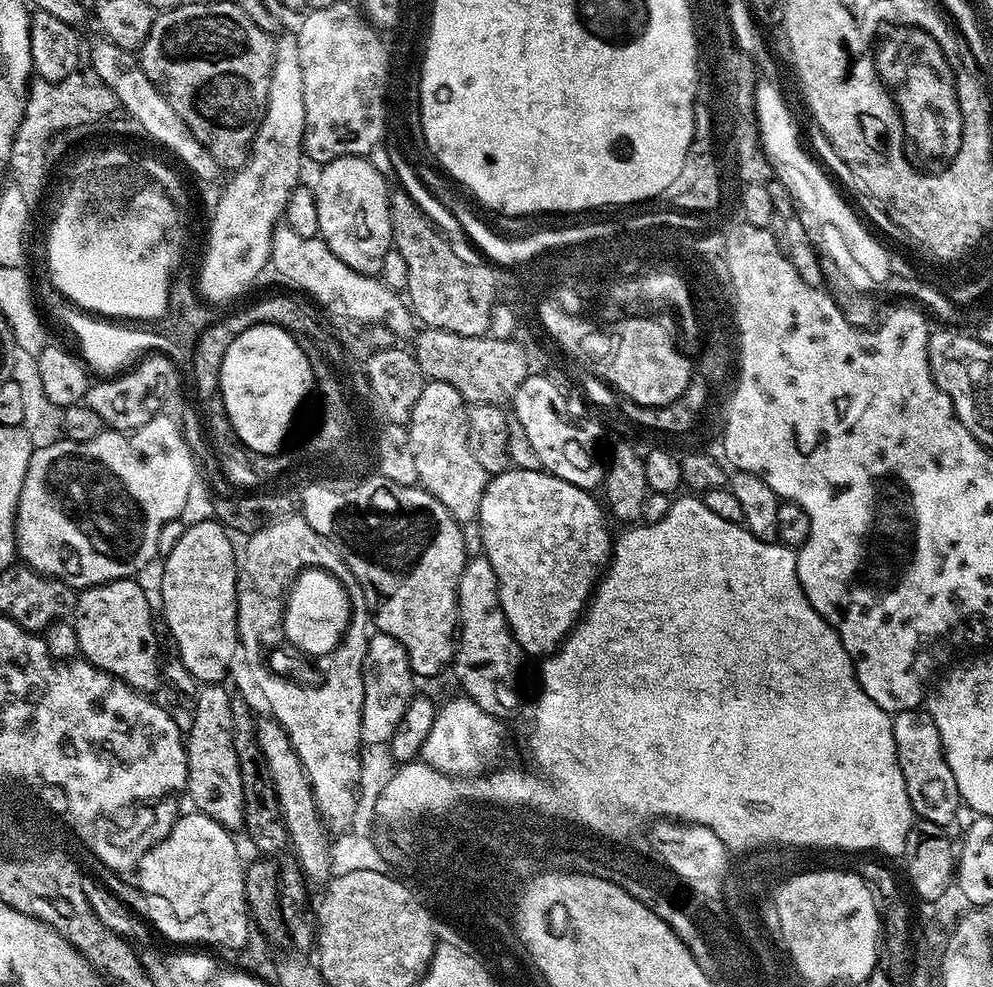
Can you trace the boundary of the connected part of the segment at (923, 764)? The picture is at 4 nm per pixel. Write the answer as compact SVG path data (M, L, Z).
M911 708L892 716L892 729L898 766L906 782L906 794L910 794L913 813L926 822L951 825L962 801L958 782L954 782L954 770L950 770L950 762L946 762L942 734L938 734L934 718L926 710Z

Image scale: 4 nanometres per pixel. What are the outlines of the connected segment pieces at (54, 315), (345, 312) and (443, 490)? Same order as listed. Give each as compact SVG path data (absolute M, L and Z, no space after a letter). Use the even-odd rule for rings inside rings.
M42 272L34 282L35 300L43 317L53 326L64 325L76 336L79 355L83 363L97 375L110 378L125 371L132 363L132 356L142 350L154 350L157 346L157 336L148 331L140 330L138 326L129 326L99 318L77 308L73 302L65 297L53 284L51 276ZM121 324L122 326L118 325ZM96 371L96 372L95 372Z
M280 222L273 230L269 254L271 270L276 271L290 287L313 296L330 315L357 320L361 326L384 324L400 338L411 337L417 331L418 321L412 315L411 307L397 293L391 292L376 276L350 270L350 266L335 256L319 235L302 238L302 234L290 230L288 223Z
M428 380L422 394L418 394L418 402L414 402L414 410L408 415L406 431L410 454L414 454L414 467L418 470L419 487L425 488L448 513L462 525L477 519L482 506L482 494L486 494L486 486L490 473L482 470L482 465L470 454L468 441L469 405L450 386L450 382Z

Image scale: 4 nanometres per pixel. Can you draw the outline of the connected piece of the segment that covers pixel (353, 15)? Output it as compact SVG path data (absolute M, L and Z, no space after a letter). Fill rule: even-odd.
M338 2L326 10L311 10L304 18L296 32L305 90L303 155L309 161L312 159L316 166L343 156L368 156L386 133L386 95L390 87L389 79L384 74L387 67L384 50L369 31L363 11L355 3Z

